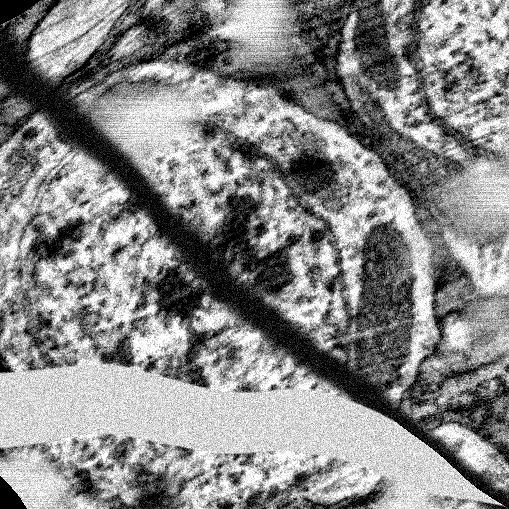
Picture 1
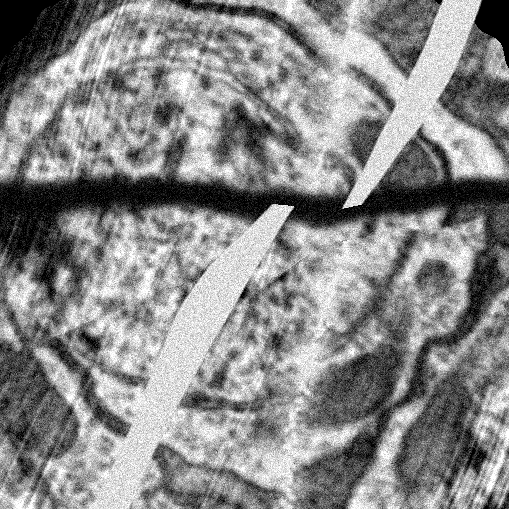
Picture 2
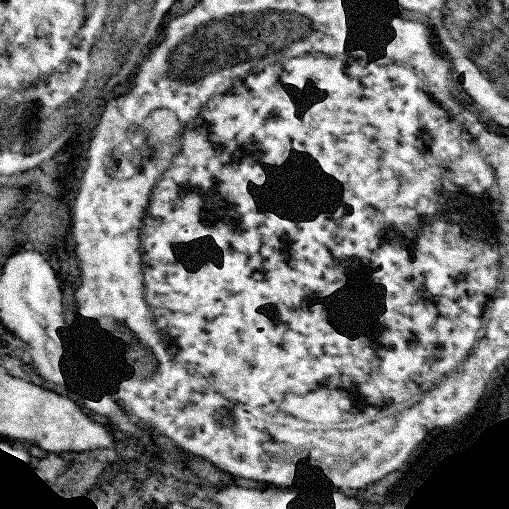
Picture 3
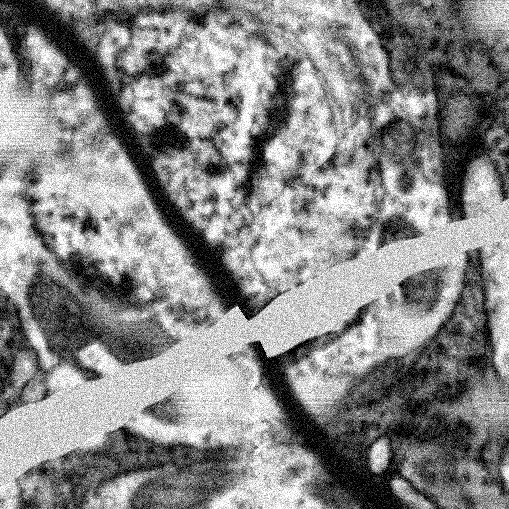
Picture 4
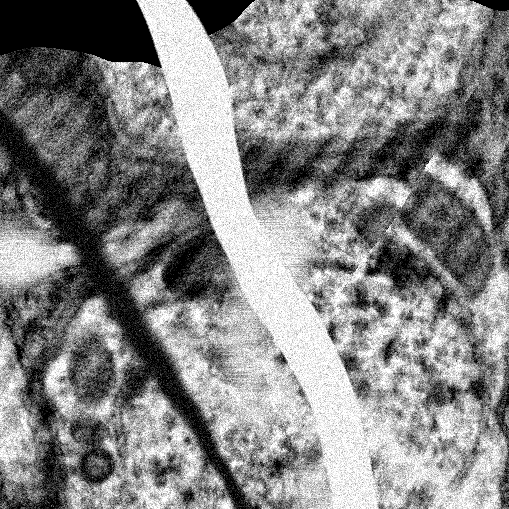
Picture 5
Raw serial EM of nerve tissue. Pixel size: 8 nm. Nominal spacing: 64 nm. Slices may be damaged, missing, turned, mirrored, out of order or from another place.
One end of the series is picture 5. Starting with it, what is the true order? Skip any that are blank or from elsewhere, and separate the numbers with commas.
5, 4, 1, 3, 2

